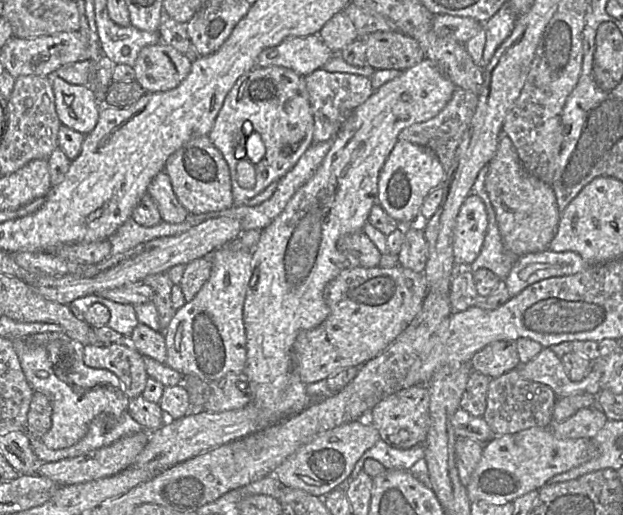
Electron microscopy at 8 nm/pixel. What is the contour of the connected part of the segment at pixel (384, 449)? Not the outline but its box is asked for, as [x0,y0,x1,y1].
[336,440,424,490]

